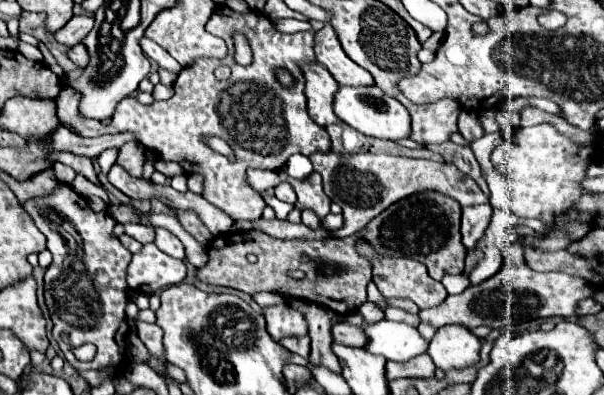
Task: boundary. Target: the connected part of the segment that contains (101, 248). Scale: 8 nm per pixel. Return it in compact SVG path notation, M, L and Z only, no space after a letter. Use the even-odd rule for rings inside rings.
M61 185L51 197L41 197L35 201L27 201L25 211L33 217L37 229L45 235L47 239L47 249L53 255L53 263L45 271L45 303L49 309L49 315L53 319L53 337L57 339L65 359L77 369L107 369L113 367L115 371L125 371L129 365L127 361L127 327L125 327L125 305L129 301L127 295L127 281L125 281L125 271L131 261L131 251L127 251L119 239L113 235L113 227L117 221L107 213L107 211L91 211L89 203L85 197L79 197L75 191L71 191L69 185ZM61 335L67 335L69 341L63 341ZM83 343L93 343L97 347L97 355L91 363L81 363L71 349Z

